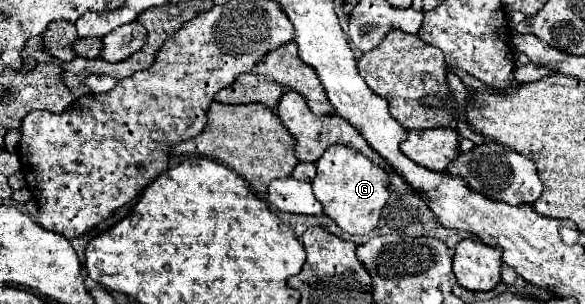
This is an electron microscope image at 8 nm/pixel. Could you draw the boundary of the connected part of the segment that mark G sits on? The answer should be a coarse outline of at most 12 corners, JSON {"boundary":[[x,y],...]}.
{"boundary":[[346,145],[316,161],[314,195],[350,235],[390,197],[386,169]]}

